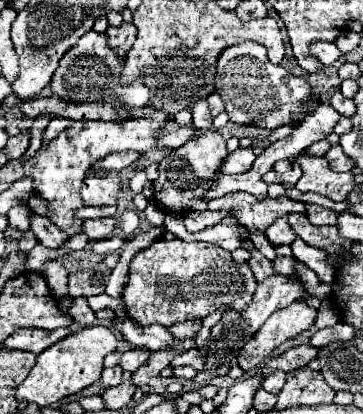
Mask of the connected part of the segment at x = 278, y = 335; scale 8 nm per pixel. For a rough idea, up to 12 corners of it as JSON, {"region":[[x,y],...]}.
{"region":[[306,302],[278,310],[240,350],[244,372],[258,368],[282,342],[308,330]]}

